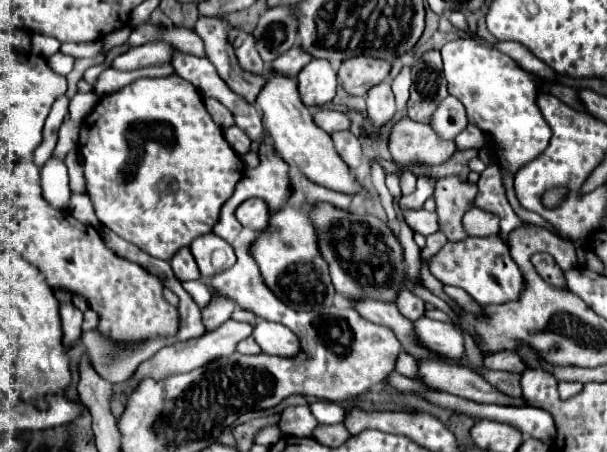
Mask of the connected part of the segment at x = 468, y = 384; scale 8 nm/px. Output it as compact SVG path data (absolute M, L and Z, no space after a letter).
M418 359L420 379L434 391L448 391L478 403L500 403L500 405L526 405L522 397L510 397L492 387L482 375L472 369L456 367L440 359Z

